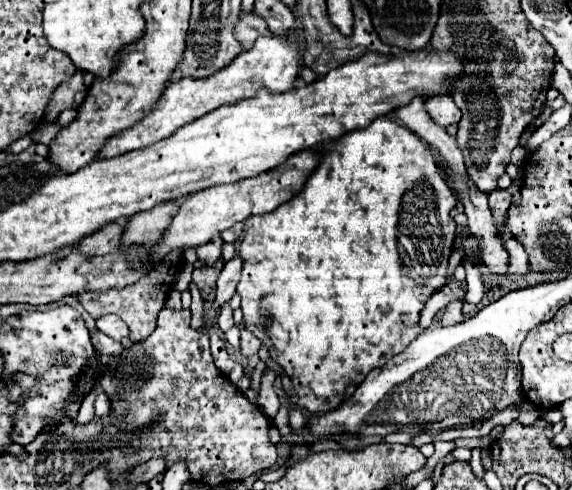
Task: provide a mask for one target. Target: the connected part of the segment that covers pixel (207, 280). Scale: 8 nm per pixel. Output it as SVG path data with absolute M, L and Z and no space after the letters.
M220 258L220 262L216 262L216 266L204 266L204 268L196 268L192 274L192 280L196 282L196 286L200 288L200 294L204 300L210 300L216 296L216 278L220 274L220 270L224 268L224 258Z

